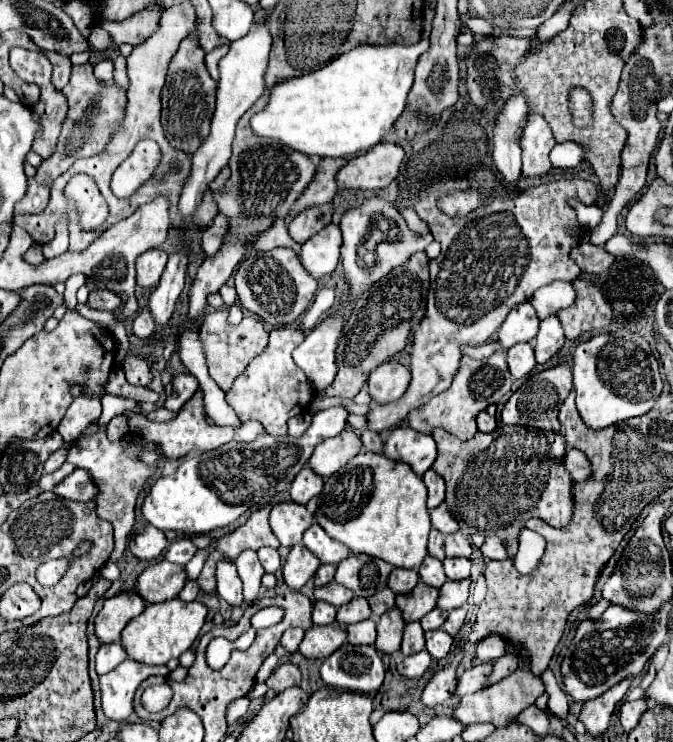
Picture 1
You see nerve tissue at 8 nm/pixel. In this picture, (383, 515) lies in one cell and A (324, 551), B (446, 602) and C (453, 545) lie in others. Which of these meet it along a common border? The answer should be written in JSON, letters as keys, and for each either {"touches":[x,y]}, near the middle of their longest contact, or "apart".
{"A":{"touches":[332,537]},"B":"apart","C":"apart"}

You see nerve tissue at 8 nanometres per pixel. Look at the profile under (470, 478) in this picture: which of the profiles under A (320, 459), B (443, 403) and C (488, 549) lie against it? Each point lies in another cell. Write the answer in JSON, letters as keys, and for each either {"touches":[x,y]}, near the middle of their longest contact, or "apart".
{"A":"apart","B":{"touches":[453,434]},"C":{"touches":[501,541]}}

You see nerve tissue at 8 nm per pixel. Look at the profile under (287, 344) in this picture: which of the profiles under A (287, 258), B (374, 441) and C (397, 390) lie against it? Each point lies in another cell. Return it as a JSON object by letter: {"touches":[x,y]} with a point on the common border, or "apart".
{"A":{"touches":[284,324]},"B":"apart","C":"apart"}

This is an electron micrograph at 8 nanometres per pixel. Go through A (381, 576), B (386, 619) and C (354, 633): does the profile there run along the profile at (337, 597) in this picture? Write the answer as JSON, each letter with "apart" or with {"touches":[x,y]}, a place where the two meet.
{"A":{"touches":[345,587]},"B":"apart","C":"apart"}

